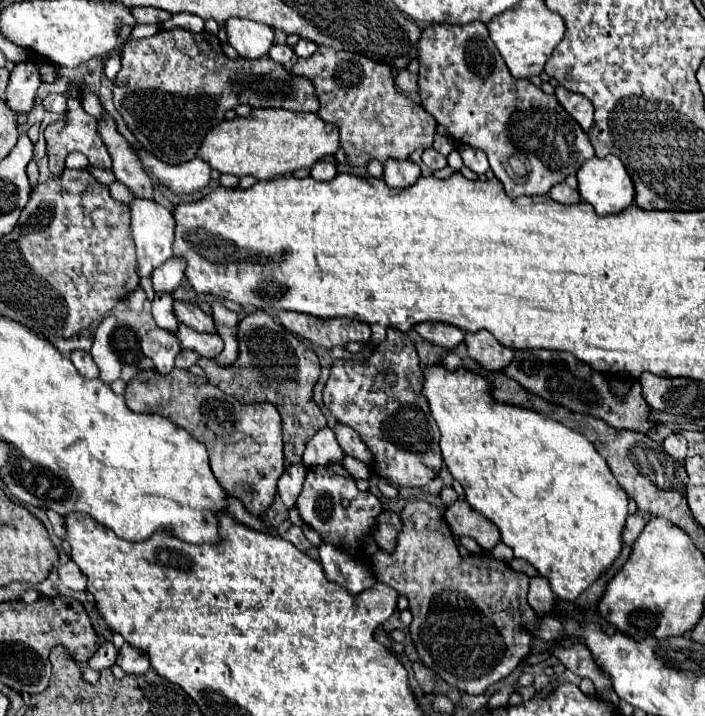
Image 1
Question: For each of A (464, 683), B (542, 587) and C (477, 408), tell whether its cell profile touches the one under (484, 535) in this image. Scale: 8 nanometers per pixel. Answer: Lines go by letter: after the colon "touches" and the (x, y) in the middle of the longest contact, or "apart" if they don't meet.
A: touches (448, 525)
B: apart
C: touches (486, 518)

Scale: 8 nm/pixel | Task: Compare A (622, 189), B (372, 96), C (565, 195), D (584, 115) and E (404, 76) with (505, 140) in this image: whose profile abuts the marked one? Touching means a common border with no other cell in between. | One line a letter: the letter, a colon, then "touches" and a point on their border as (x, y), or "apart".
A: touches (583, 163)
B: touches (429, 113)
C: touches (554, 185)
D: touches (569, 114)
E: touches (417, 82)

